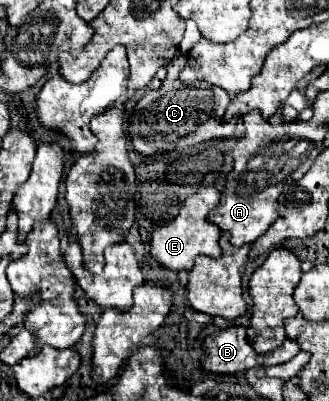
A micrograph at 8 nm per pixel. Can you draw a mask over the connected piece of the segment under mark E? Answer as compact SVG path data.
M215 187L199 189L195 195L191 195L183 203L179 215L173 221L161 225L161 229L155 229L151 233L151 241L149 241L151 257L161 267L171 269L171 271L183 271L183 269L189 271L193 267L195 257L207 255L207 257L217 259L221 255L221 249L219 249L219 235L221 235L221 231L217 229L217 225L207 223L207 213L219 203L219 197L221 197L221 193Z

